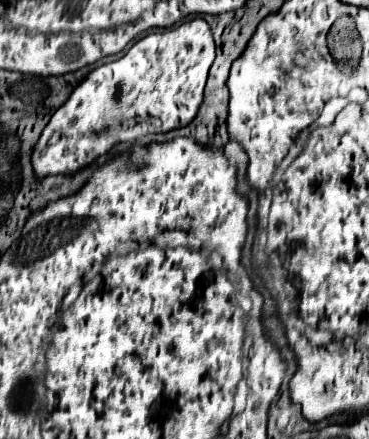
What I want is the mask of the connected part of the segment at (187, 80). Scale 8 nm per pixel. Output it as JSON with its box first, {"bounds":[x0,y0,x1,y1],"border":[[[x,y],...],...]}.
{"bounds":[33,19,215,179],"border":[[[193,19],[169,31],[151,33],[143,37],[121,59],[93,69],[73,89],[67,103],[53,113],[51,121],[43,129],[33,151],[35,175],[39,179],[45,175],[73,175],[81,167],[97,161],[99,155],[105,155],[115,143],[121,141],[131,143],[143,135],[167,133],[177,127],[189,125],[189,121],[193,121],[201,105],[201,97],[203,97],[203,89],[205,89],[205,81],[213,57],[215,57],[215,43],[209,25],[203,19]]]}

